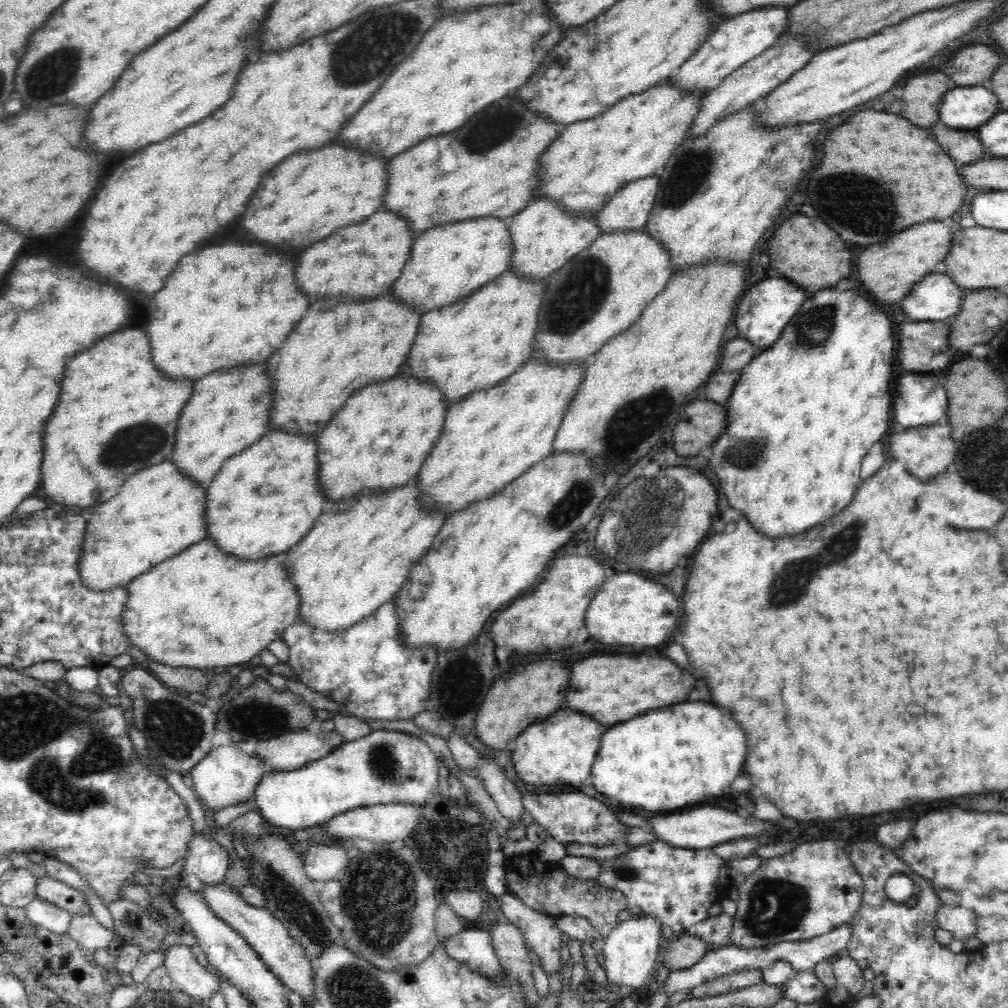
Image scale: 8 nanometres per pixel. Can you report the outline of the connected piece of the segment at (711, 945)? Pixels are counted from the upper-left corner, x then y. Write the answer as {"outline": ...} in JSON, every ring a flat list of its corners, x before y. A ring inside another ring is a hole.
{"outline":[[722,912,717,916,707,916,704,920,695,924,692,934,707,945,708,952,726,947,729,944,731,931,732,918]]}

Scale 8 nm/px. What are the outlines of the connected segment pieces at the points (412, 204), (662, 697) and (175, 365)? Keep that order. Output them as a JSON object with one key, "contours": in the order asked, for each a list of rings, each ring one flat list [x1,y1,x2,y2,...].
{"contours":[[[510,94,508,98,502,98,500,102,494,102,492,106,480,110,476,116,472,116,464,126,452,131,452,150,458,156,460,168,450,174,450,178,444,172,438,170,438,138,428,138,420,142,418,146,398,154,390,160,390,192,386,192,386,208,382,210,398,210,406,212,410,220,414,220,414,228,418,232,424,232,426,228,434,228,434,224,441,225,465,221,466,219,479,219,480,217,507,218,520,212,529,202,533,201,532,192,537,184,538,158,545,152,554,138,560,132,546,118,534,116,522,102]],[[592,656,572,668,574,676,570,676,570,692,566,692,562,708,572,708,582,715,590,712,592,719,602,720,603,728,626,722,646,710,678,704,694,688,694,676,662,656]],[[234,240,184,256,146,312,150,320,150,344,154,344,158,368,170,372,170,376,198,380,206,376,206,372,214,372,214,368,226,368,226,364,244,366,242,360,266,360,272,352,282,348,286,336,298,324,296,320,302,320,308,308,308,297,298,292,294,282,294,266,296,262,288,254,276,254,268,248]]]}

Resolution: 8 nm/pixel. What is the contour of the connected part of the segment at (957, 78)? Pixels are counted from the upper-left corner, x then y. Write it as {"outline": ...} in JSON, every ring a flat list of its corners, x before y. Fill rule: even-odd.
{"outline":[[972,45,962,48,954,58,946,62,946,77,956,82,956,87,968,87,972,84,987,85,990,76,1000,64,996,50,986,45]]}

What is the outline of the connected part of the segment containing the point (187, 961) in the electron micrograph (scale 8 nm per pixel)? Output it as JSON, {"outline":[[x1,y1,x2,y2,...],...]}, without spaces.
{"outline":[[170,946,165,954,165,968,180,992,189,994,199,1004,208,1004,208,1000,220,991,219,976,198,964,190,948]]}

